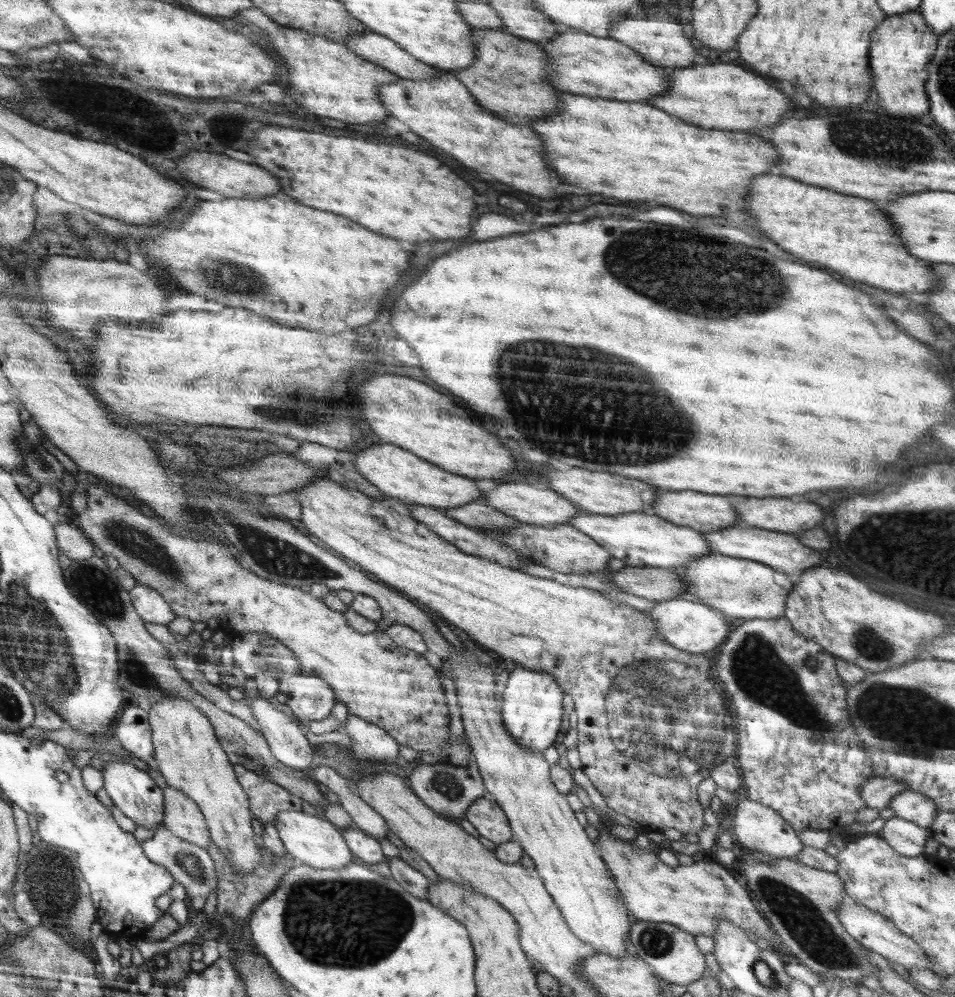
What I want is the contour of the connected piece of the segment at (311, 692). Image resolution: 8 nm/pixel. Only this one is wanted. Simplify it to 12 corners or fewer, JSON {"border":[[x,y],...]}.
{"border":[[277,673],[296,717],[324,720],[336,702],[322,678]]}

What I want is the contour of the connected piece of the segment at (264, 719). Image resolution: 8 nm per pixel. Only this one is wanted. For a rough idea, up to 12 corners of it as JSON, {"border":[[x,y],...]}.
{"border":[[261,696],[251,707],[271,754],[309,772],[315,754],[293,718]]}

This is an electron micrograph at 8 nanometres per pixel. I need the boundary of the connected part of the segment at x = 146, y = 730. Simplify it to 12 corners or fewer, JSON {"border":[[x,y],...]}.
{"border":[[130,702],[115,735],[126,752],[152,761],[148,713]]}

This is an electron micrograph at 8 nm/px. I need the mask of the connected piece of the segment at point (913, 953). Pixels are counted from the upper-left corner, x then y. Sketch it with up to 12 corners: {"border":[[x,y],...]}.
{"border":[[844,894],[839,921],[862,947],[905,968],[933,966],[892,921]]}

